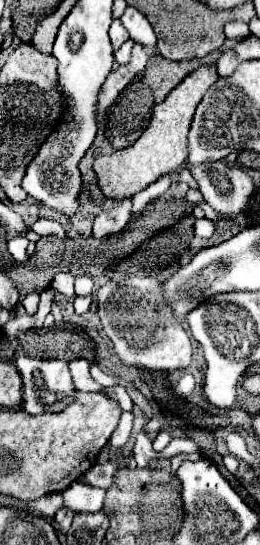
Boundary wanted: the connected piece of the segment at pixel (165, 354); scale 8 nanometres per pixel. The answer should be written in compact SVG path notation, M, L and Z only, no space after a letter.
M155 277L107 281L97 291L97 309L103 331L111 339L115 355L125 365L165 371L167 367L187 367L191 363L191 339L181 323L173 321L169 305L161 301L159 281Z

